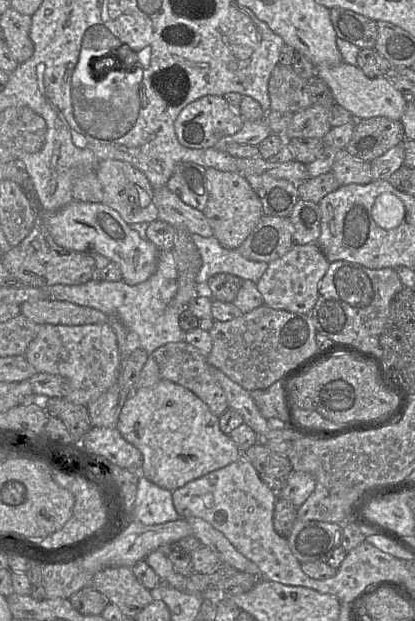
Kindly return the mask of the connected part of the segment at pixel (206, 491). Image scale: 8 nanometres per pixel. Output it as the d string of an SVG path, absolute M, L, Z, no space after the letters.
M242 454L235 462L212 471L203 477L193 480L172 492L174 507L181 518L199 517L220 531L244 557L258 566L263 579L276 581L284 585L313 587L330 587L336 582L316 580L306 575L299 560L292 553L287 537L280 536L274 529L273 512L277 493L271 490L259 477L254 466Z

